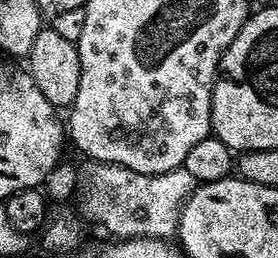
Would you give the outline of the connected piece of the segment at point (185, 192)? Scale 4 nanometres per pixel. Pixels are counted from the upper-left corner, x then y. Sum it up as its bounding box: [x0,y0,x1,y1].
[77,159,197,239]

